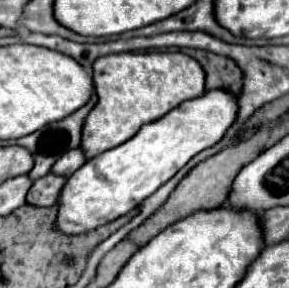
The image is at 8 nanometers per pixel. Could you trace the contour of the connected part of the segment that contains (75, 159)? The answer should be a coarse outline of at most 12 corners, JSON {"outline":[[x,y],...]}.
{"outline":[[82,150],[60,156],[50,172],[56,176],[74,174],[84,162]]}

